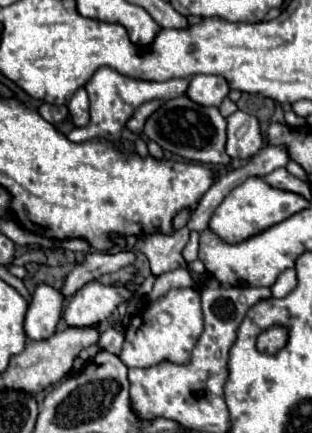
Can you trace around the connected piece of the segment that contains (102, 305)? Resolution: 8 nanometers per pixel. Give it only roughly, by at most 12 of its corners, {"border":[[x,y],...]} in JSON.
{"border":[[90,281],[68,299],[70,327],[106,321],[128,289]]}

